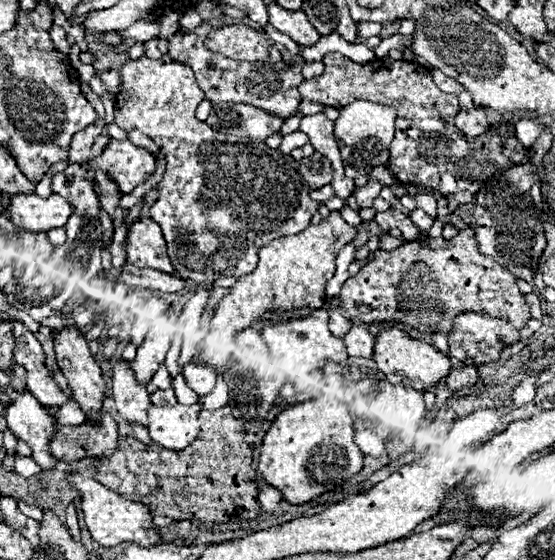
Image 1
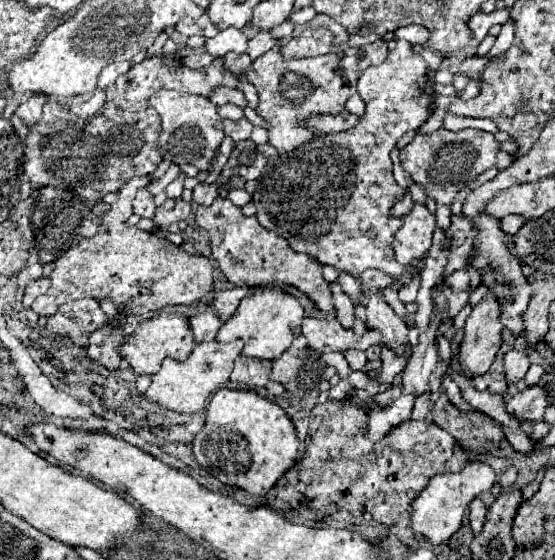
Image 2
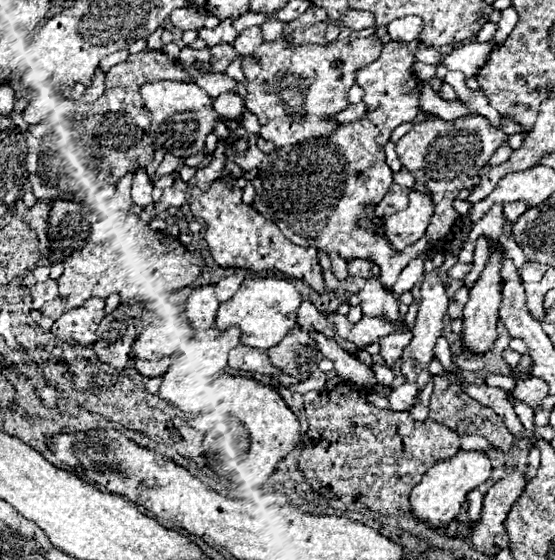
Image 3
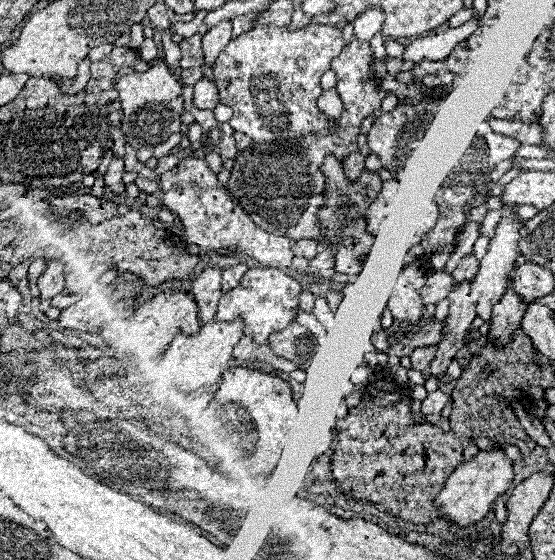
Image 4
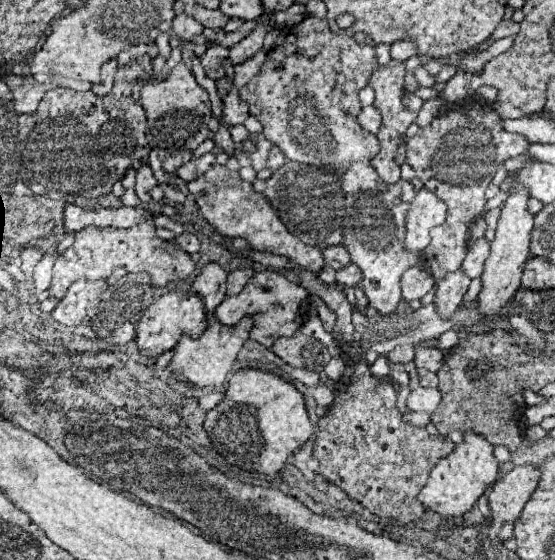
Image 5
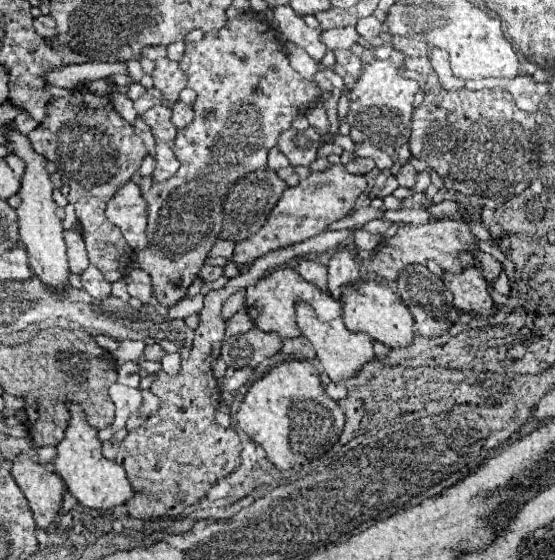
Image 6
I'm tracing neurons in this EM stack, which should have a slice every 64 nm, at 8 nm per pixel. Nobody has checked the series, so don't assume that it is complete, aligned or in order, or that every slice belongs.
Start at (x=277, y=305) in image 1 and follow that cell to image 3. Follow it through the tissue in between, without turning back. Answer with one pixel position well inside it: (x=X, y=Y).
(x=240, y=238)

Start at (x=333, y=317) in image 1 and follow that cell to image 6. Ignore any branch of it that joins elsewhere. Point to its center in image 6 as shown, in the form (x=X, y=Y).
(x=312, y=272)

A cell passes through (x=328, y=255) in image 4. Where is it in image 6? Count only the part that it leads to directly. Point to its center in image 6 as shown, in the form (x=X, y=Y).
(x=209, y=273)

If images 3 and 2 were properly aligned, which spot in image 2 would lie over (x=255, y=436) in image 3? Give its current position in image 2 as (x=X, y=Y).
(x=260, y=443)

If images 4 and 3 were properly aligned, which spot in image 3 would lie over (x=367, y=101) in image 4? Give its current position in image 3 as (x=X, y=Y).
(x=400, y=111)

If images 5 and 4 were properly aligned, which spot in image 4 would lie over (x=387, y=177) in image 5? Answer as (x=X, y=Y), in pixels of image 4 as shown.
(x=354, y=162)

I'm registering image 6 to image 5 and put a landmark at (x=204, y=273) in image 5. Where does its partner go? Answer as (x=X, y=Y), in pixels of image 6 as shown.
(x=350, y=273)

